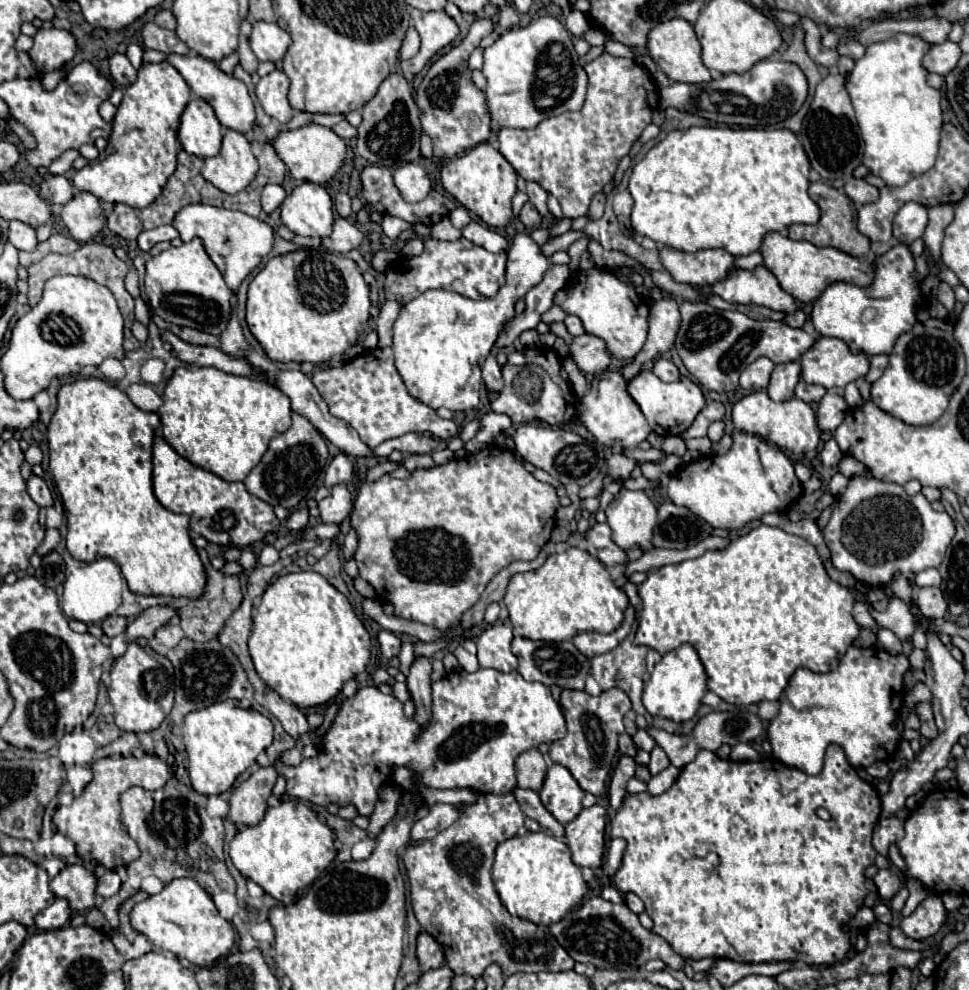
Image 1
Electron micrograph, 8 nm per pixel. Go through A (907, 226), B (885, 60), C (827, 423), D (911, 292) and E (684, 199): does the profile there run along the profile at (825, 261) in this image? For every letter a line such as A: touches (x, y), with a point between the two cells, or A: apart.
A: apart
B: apart
C: apart
D: touches (849, 282)
E: touches (769, 233)

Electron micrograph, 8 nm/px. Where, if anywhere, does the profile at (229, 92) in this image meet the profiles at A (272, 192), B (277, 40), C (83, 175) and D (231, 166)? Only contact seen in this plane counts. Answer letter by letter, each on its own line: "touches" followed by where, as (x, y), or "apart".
A: apart
B: apart
C: touches (181, 76)
D: touches (235, 130)

